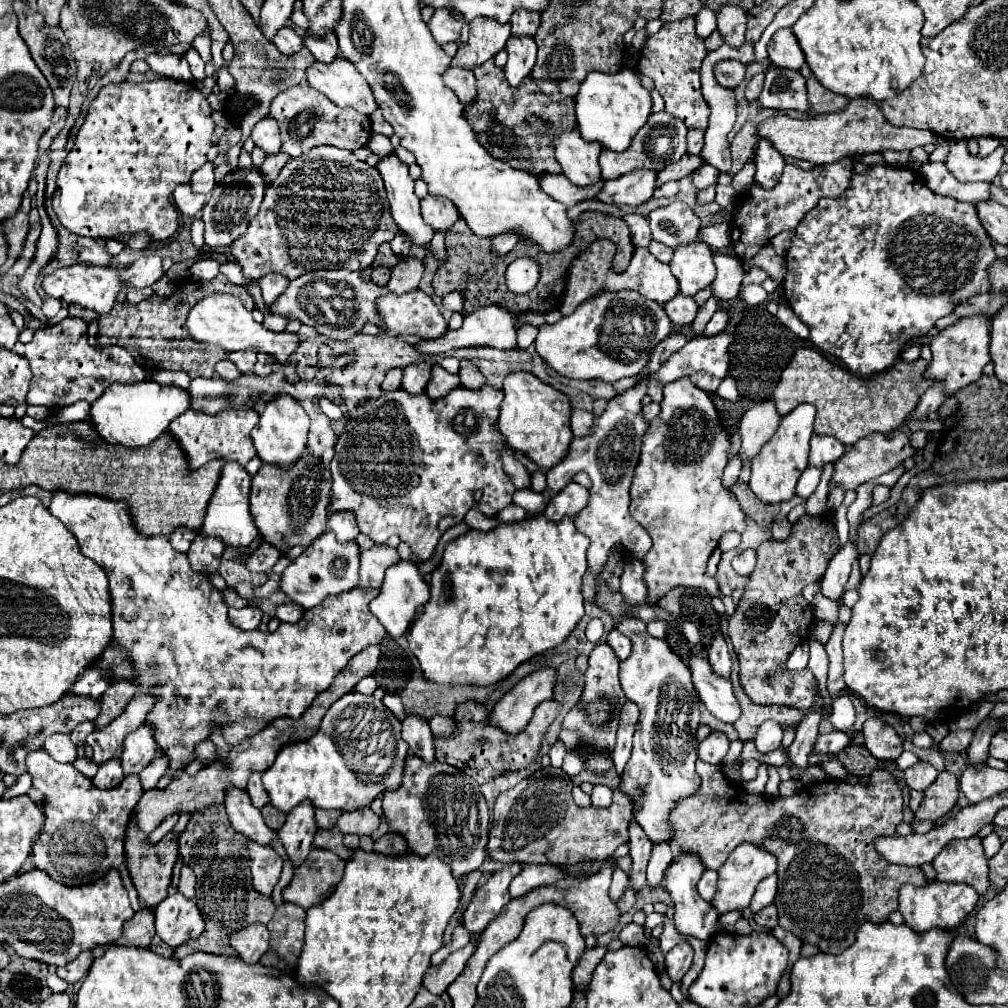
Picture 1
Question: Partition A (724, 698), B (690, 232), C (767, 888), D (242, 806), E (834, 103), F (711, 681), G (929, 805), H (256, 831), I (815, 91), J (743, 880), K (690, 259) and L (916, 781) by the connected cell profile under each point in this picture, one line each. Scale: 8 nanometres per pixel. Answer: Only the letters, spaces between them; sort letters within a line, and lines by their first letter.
A F
B
C
D H
E I
G
J
K
L

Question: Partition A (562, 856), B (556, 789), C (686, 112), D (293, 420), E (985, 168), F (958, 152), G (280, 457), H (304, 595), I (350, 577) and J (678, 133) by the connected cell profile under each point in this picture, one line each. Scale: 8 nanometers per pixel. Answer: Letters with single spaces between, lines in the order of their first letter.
A B
C
D G
E F
H I
J

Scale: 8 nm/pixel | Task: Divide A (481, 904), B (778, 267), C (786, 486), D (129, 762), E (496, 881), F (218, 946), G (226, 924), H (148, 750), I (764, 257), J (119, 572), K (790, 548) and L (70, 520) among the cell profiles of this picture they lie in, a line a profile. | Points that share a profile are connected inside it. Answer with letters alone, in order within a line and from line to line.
A E
B I
C
D H
F G
J L
K

